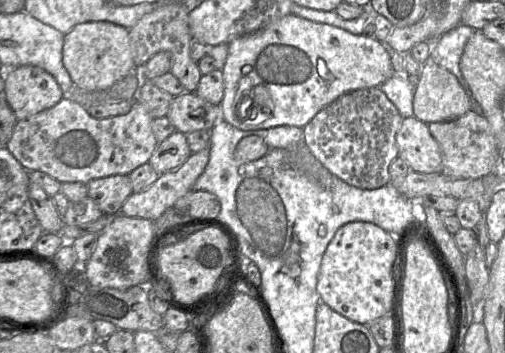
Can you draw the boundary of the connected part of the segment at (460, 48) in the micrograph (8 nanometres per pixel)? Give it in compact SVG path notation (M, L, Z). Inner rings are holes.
M460 23L454 29L440 36L432 43L430 58L439 66L456 76L466 93L471 97L471 110L483 115L480 104L473 98L472 92L460 70L460 60L468 39L476 30Z

